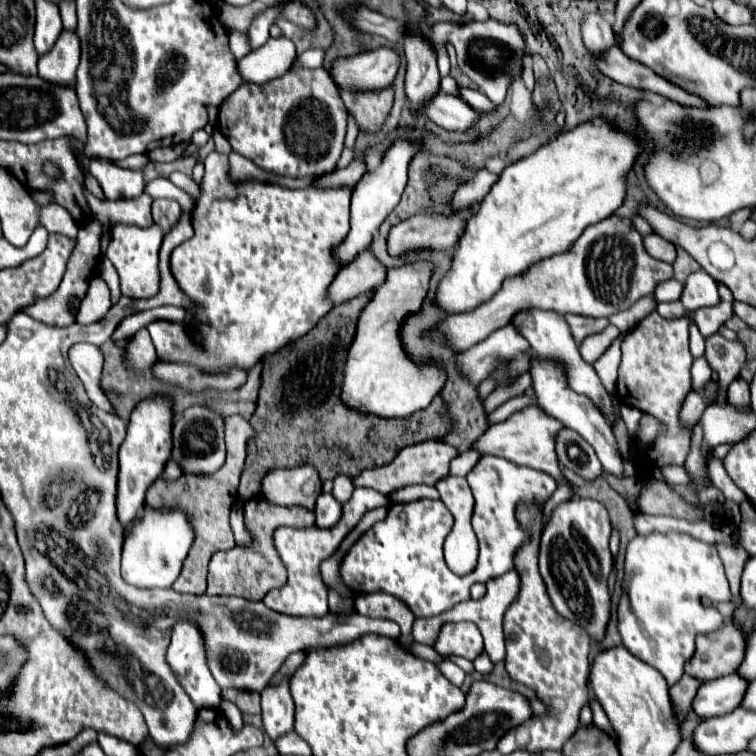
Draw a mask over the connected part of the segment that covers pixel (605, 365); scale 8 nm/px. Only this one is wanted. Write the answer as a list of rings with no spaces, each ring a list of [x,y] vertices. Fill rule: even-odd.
[[[620,333],[612,345],[606,349],[606,353],[594,363],[594,369],[604,385],[604,389],[608,393],[614,393],[614,385],[616,385],[616,369],[618,369],[618,363],[620,363],[620,341],[624,339],[626,333]]]

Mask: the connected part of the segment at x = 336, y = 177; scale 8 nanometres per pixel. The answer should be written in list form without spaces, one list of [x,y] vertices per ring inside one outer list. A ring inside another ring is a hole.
[[[352,161],[346,169],[336,169],[332,173],[320,175],[314,179],[312,187],[316,189],[330,189],[330,187],[354,187],[360,177],[366,173],[366,163],[360,161]]]

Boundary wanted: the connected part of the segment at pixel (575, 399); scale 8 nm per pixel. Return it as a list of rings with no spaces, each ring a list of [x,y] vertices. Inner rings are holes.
[[[534,355],[530,359],[530,371],[528,373],[532,375],[532,391],[538,399],[538,407],[544,409],[546,415],[562,421],[566,427],[580,433],[594,447],[602,467],[608,473],[622,477],[622,457],[620,457],[620,451],[618,451],[618,445],[616,445],[616,439],[614,439],[610,425],[606,423],[606,419],[602,417],[602,413],[598,411],[594,401],[588,401],[588,395],[580,395],[580,393],[570,389],[566,367],[556,359],[542,359],[542,357]]]

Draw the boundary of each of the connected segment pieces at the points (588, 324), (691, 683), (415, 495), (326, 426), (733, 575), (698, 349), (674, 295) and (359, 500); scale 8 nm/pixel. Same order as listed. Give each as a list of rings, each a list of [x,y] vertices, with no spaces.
[[[566,315],[566,321],[572,329],[572,335],[576,337],[576,343],[580,343],[588,335],[604,331],[610,325],[608,319],[592,319],[592,317],[582,317],[582,315]]]
[[[686,675],[676,685],[670,687],[672,707],[674,707],[680,723],[688,717],[688,711],[690,711],[690,705],[692,705],[692,699],[694,699],[698,687],[700,687],[700,681],[696,681],[692,677],[686,677]]]
[[[408,485],[408,487],[392,491],[388,497],[390,497],[392,503],[406,503],[406,501],[424,499],[424,497],[428,497],[428,499],[440,499],[436,487],[430,487],[430,485]]]
[[[366,293],[358,299],[352,299],[344,305],[332,307],[330,313],[326,313],[324,319],[320,319],[312,331],[308,331],[302,339],[298,339],[298,349],[296,349],[296,341],[294,341],[288,347],[280,349],[278,353],[272,353],[262,359],[262,387],[258,393],[256,411],[250,419],[250,425],[254,427],[256,435],[246,445],[248,447],[248,457],[246,457],[248,467],[246,467],[246,471],[240,479],[240,487],[238,487],[238,495],[242,499],[248,501],[248,499],[256,497],[260,491],[260,479],[274,467],[292,469],[292,467],[300,467],[300,465],[312,465],[318,471],[322,483],[332,481],[336,475],[356,477],[364,469],[372,469],[372,467],[384,465],[386,461],[392,461],[394,453],[398,453],[406,445],[420,443],[426,439],[442,439],[444,433],[448,433],[450,419],[446,417],[440,397],[436,397],[426,409],[422,409],[406,419],[384,419],[384,417],[376,417],[376,415],[362,415],[362,413],[352,411],[346,405],[342,405],[342,401],[340,401],[342,365],[344,365],[346,349],[348,349],[348,341],[344,341],[344,337],[346,337],[346,329],[352,329],[352,333],[356,331],[356,317],[358,317],[360,309],[364,307],[364,301],[368,301],[368,297],[370,297],[370,293]]]
[[[716,543],[716,549],[720,553],[720,559],[724,561],[724,569],[726,569],[726,577],[730,581],[730,591],[732,597],[738,597],[740,591],[740,575],[742,575],[742,567],[746,563],[746,559],[750,557],[748,553],[744,553],[742,545],[726,545],[726,543]]]
[[[692,325],[690,333],[692,333],[692,337],[690,337],[689,342],[690,353],[694,359],[698,359],[698,357],[702,357],[702,355],[704,355],[704,337],[700,335],[700,331],[698,331],[698,327],[696,327],[696,325]]]
[[[674,278],[661,282],[657,285],[654,292],[654,299],[656,299],[656,303],[662,303],[662,301],[678,301],[680,299],[683,284],[676,281]]]
[[[356,487],[350,501],[342,507],[342,519],[332,529],[296,529],[296,527],[278,527],[274,531],[274,547],[288,571],[288,581],[284,587],[270,591],[262,601],[279,613],[287,615],[316,615],[322,617],[328,613],[328,587],[322,581],[320,575],[320,563],[328,559],[340,545],[340,541],[356,527],[360,517],[366,513],[366,509],[388,505],[388,497],[384,497],[378,491]]]

